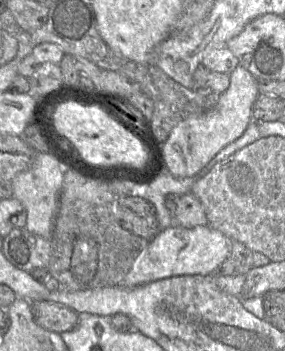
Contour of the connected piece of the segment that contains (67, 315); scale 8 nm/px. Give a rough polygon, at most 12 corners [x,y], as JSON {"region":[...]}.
{"region":[[47,300],[31,302],[36,323],[56,333],[73,330],[78,313]]}

